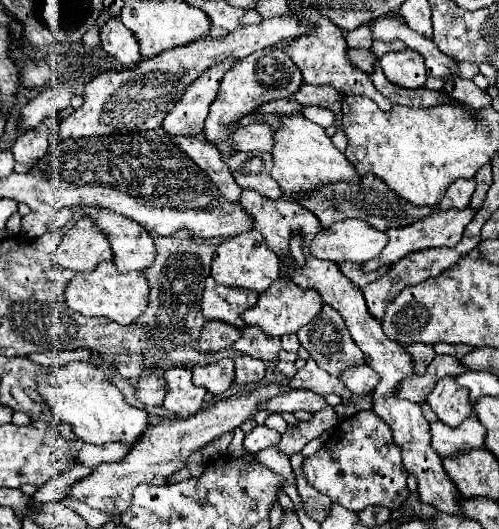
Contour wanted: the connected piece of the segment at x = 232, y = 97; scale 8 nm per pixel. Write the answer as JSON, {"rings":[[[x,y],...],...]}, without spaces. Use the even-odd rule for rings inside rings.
{"rings":[[[281,46],[265,48],[261,52],[253,52],[245,60],[239,60],[223,76],[223,82],[221,82],[221,88],[217,92],[217,98],[211,104],[209,116],[205,120],[205,130],[203,130],[205,140],[215,142],[217,150],[221,152],[221,156],[227,158],[229,154],[233,154],[233,148],[229,144],[229,136],[235,130],[235,128],[227,128],[227,126],[235,124],[237,120],[241,120],[243,116],[253,112],[253,108],[259,108],[261,104],[265,104],[269,100],[291,96],[293,92],[299,90],[301,84],[303,84],[301,70],[293,64],[293,60],[289,60],[289,56],[285,56]]]}

